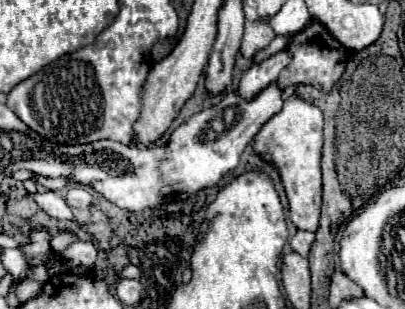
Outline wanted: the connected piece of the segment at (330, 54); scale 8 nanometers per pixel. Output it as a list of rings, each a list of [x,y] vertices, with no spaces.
[[[310,21],[302,31],[298,31],[292,37],[286,49],[290,51],[292,61],[277,80],[277,85],[281,89],[293,84],[307,84],[327,93],[344,73],[346,61],[354,57],[346,47],[342,47],[342,43],[334,39],[334,35],[330,35],[330,31],[320,21]]]

